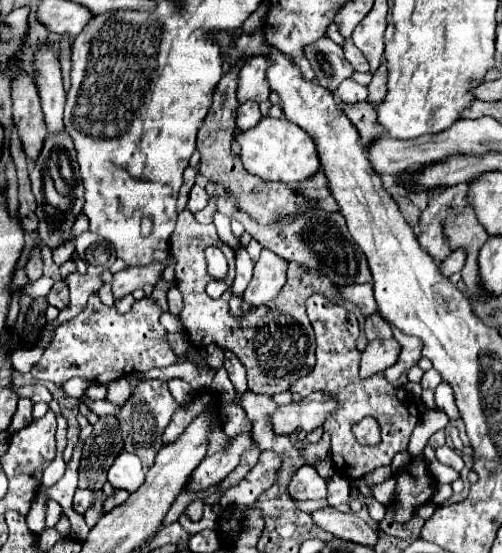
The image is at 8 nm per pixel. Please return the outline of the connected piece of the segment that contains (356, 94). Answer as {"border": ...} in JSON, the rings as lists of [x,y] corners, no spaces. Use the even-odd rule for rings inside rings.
{"border":[[[346,79],[331,94],[334,96],[333,98],[337,104],[341,102],[366,102],[368,90],[367,87],[360,85],[352,79]]]}

